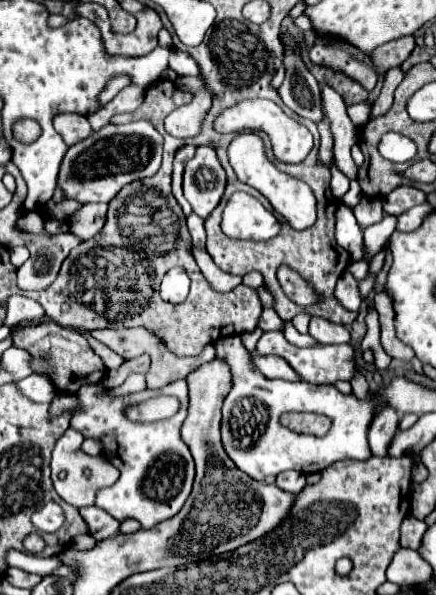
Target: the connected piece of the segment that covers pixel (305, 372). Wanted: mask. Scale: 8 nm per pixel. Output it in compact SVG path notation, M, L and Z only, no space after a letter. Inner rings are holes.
M263 332L257 348L261 348L261 354L277 354L285 358L287 364L299 374L299 378L311 384L335 384L337 380L349 382L357 372L355 350L351 344L317 344L313 348L297 348L285 340L283 332Z

